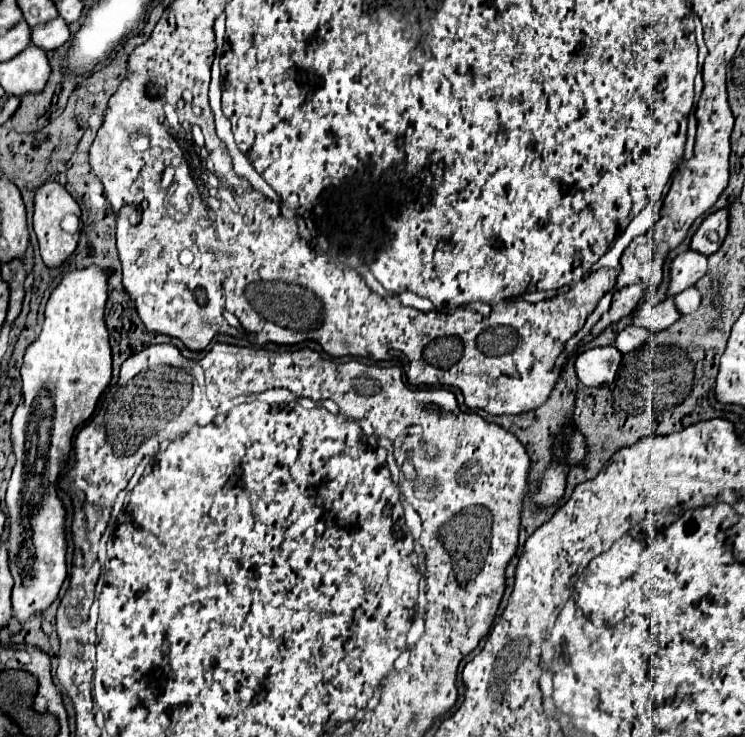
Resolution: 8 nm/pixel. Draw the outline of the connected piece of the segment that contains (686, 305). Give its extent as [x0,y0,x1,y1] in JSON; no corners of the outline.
[674,286,700,314]

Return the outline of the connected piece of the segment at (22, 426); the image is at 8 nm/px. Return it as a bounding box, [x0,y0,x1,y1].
[6,266,112,622]

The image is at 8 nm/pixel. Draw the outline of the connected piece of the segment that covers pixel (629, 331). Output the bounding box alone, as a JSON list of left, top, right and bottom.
[614,326,650,354]

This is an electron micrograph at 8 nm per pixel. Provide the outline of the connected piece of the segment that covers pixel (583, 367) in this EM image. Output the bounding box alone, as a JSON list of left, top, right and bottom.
[574,346,622,386]

